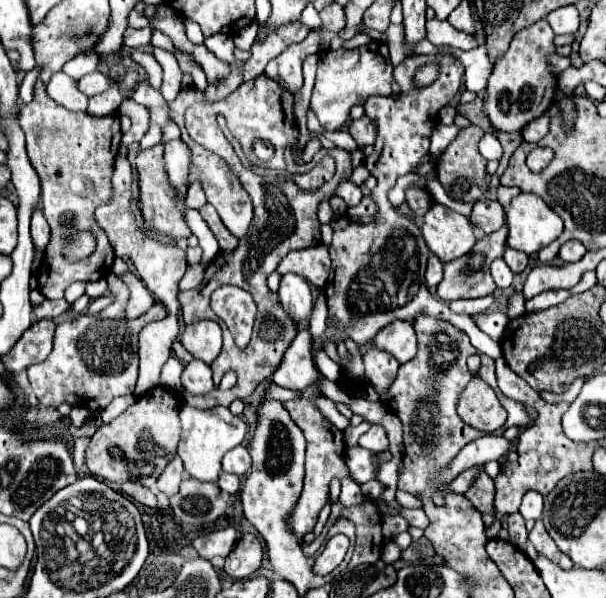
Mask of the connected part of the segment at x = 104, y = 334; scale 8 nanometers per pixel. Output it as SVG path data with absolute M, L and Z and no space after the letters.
M119 288L115 300L97 316L79 316L57 324L53 352L45 362L27 368L31 388L41 406L57 408L63 402L71 406L85 406L91 410L103 410L113 398L135 392L139 358L137 358L137 334L153 320L163 320L167 310L163 304L155 304L147 314L137 320L125 318L127 288Z

